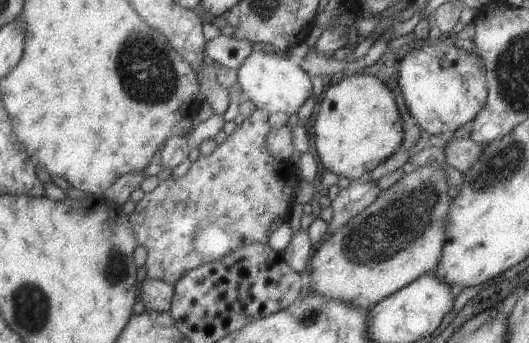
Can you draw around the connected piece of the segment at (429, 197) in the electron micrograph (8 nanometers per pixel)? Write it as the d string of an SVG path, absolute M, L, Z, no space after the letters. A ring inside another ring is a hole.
M443 165L420 166L404 174L340 228L325 235L315 250L309 273L311 293L368 309L435 268L444 243L449 186Z

